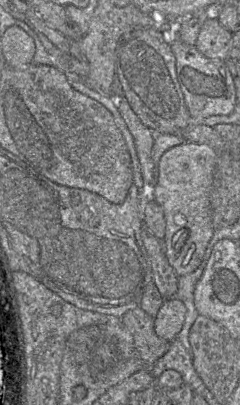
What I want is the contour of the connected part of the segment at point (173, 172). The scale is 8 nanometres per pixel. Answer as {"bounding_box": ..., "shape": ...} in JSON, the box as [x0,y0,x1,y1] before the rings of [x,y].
{"bounding_box":[152,142,218,277],"shape":[[[184,142],[165,151],[159,161],[159,177],[152,187],[152,198],[161,206],[164,212],[165,237],[163,243],[165,255],[179,277],[193,272],[200,266],[206,246],[214,234],[210,192],[217,157],[218,153],[209,145]]]}

